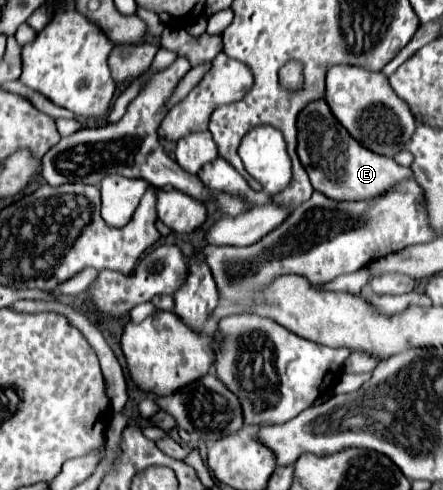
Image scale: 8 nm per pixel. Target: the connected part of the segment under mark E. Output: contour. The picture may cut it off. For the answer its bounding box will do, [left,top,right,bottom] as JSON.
[297,101,413,201]

